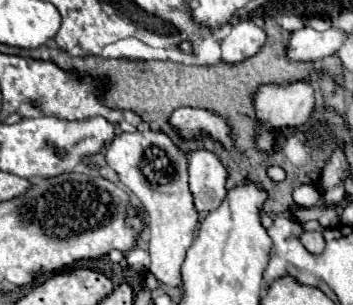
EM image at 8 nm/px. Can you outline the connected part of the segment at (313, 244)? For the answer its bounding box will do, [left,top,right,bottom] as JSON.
[299,231,325,255]

